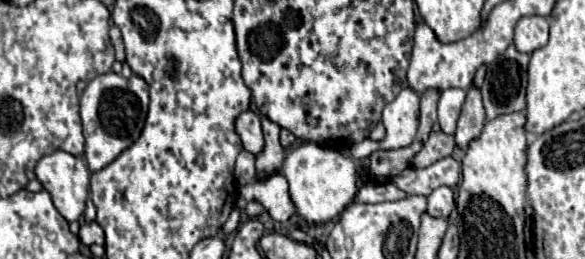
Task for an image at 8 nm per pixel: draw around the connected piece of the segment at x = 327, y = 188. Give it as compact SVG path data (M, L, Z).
M302 142L298 148L290 150L284 160L284 170L290 184L290 198L300 216L308 222L330 222L340 216L340 212L354 200L356 196L356 164L350 156L342 154L336 148L320 146L314 142Z

